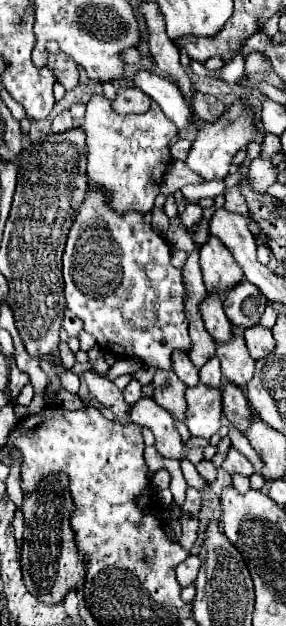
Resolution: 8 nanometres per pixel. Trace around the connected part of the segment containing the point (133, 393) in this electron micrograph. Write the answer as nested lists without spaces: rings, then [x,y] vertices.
[[[132,378],[130,384],[124,388],[124,400],[132,406],[132,404],[136,404],[142,396],[144,396],[144,394],[142,394],[142,384]]]

